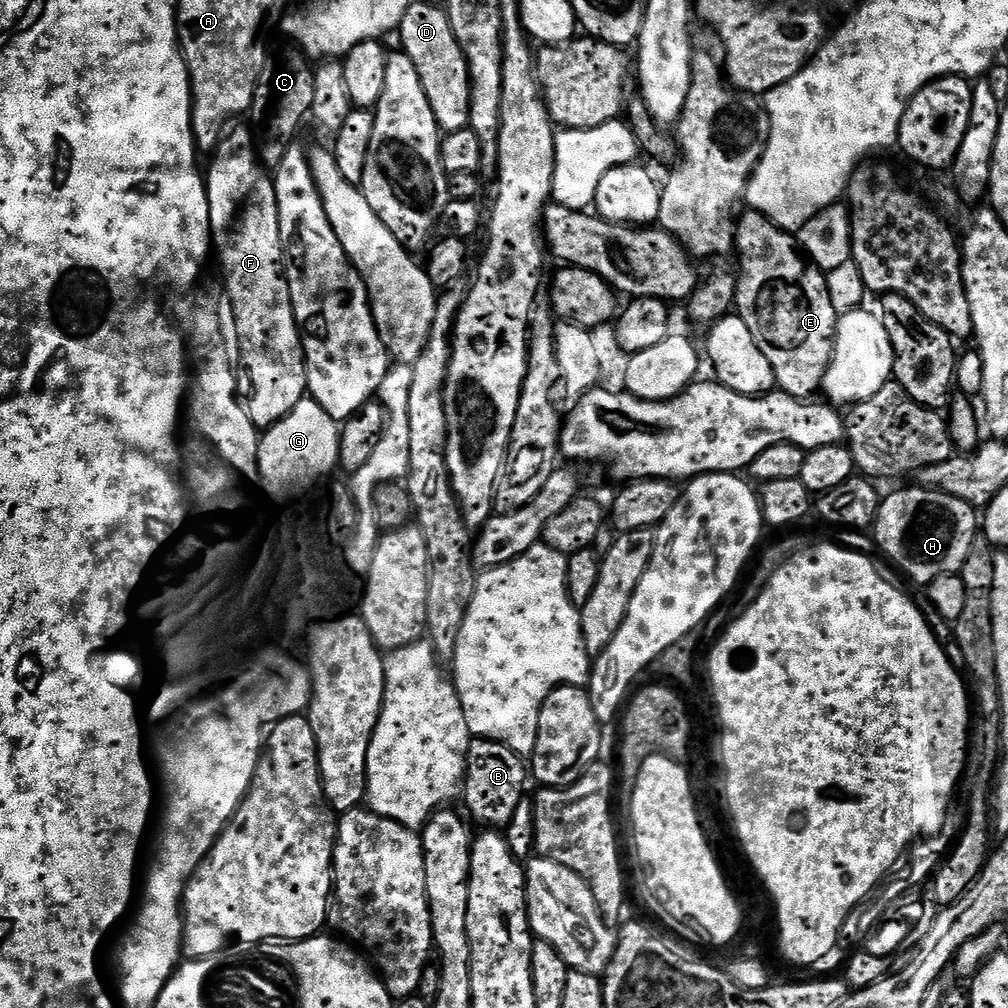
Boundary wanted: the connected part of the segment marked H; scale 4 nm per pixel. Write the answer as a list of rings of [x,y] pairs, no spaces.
[[[915,486],[916,488],[900,488],[883,497],[876,515],[874,533],[876,544],[909,576],[917,580],[920,586],[926,586],[934,578],[942,574],[958,574],[970,554],[972,544],[978,538],[978,512],[973,505],[962,502],[962,498],[954,498],[936,488]]]

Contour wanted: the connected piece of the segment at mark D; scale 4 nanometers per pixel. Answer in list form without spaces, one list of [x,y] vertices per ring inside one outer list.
[[[414,2],[406,10],[398,29],[399,47],[408,55],[410,62],[418,70],[418,78],[422,78],[422,90],[426,90],[426,98],[430,102],[430,110],[434,110],[434,118],[438,122],[441,133],[457,132],[468,127],[470,118],[470,70],[466,62],[466,54],[462,54],[462,46],[458,46],[458,38],[454,38],[454,30],[450,26],[450,18],[443,7],[435,8],[432,4]]]

